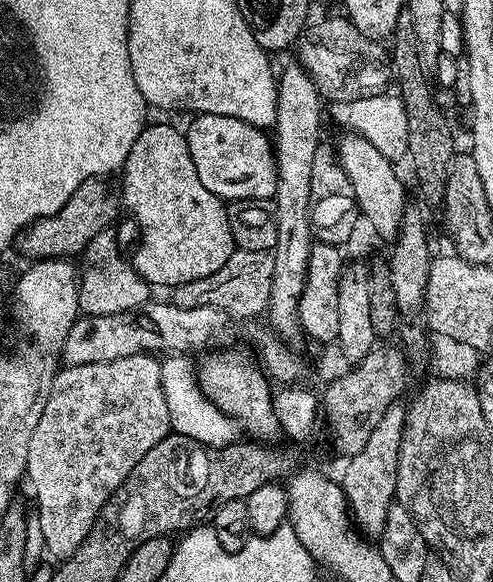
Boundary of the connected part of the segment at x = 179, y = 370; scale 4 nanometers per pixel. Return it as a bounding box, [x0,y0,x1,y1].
[160,354,240,447]

